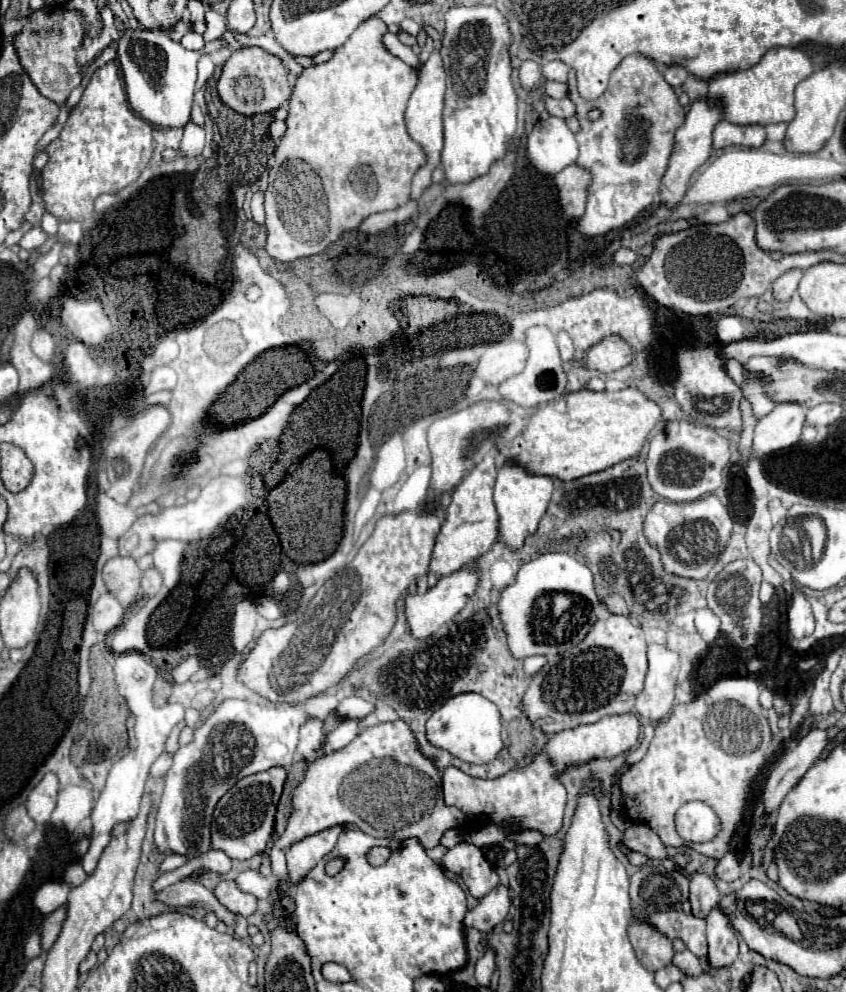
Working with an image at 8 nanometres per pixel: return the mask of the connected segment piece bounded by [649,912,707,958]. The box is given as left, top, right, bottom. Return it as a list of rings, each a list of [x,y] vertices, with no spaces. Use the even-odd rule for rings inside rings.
[[[661,912],[651,914],[649,922],[653,922],[653,926],[657,926],[657,930],[661,930],[661,934],[669,936],[671,940],[681,938],[695,956],[707,956],[705,920],[683,912]]]

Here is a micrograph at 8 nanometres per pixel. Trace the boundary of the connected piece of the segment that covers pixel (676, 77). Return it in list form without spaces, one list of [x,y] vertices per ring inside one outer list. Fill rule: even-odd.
[[[669,66],[667,72],[665,72],[665,80],[667,80],[667,84],[671,84],[673,88],[675,88],[675,86],[681,86],[687,78],[689,78],[689,72],[687,72],[685,68],[681,68],[681,66]]]

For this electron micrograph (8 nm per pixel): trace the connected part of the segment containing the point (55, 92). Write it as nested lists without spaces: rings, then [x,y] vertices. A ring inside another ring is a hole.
[[[43,8],[33,12],[23,28],[15,34],[15,50],[21,66],[29,74],[35,88],[55,104],[63,104],[71,90],[81,82],[81,68],[75,62],[75,56],[83,44],[83,18],[79,12],[57,12],[53,8]]]

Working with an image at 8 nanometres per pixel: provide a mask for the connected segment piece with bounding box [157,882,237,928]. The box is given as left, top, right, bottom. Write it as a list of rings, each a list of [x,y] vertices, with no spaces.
[[[177,882],[163,888],[157,898],[169,906],[203,906],[207,912],[217,914],[217,918],[227,926],[233,928],[237,924],[237,916],[227,910],[209,888],[201,886],[199,882]]]

